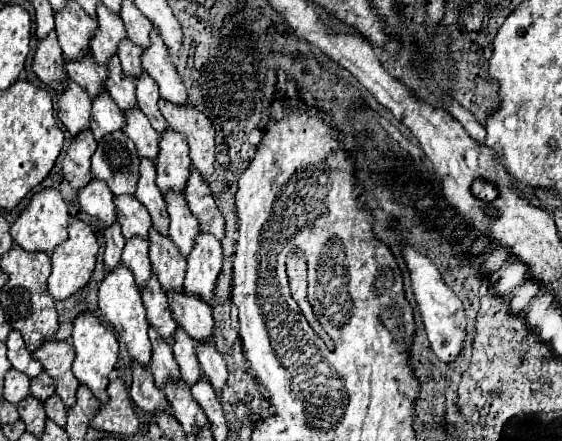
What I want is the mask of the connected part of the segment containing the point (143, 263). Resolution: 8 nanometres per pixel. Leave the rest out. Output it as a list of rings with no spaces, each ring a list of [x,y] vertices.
[[[141,239],[127,241],[125,249],[123,249],[123,265],[133,273],[137,287],[143,289],[145,283],[153,275],[151,265],[149,265],[149,245],[147,245],[147,241],[141,241]]]

